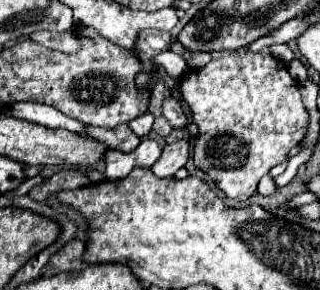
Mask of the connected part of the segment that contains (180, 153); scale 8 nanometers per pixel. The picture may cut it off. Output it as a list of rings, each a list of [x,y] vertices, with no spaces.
[[[176,140],[172,144],[166,144],[160,160],[152,166],[152,172],[158,178],[174,176],[174,172],[186,164],[188,152],[190,152],[190,140]]]

